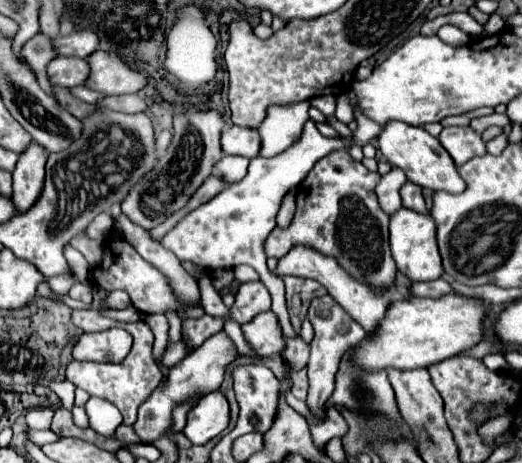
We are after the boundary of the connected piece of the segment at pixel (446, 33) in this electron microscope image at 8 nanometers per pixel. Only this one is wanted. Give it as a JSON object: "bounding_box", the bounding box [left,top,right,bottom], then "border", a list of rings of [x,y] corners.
{"bounding_box":[436,25,470,47],"border":[[[444,25],[444,27],[440,27],[436,35],[438,35],[444,43],[454,45],[454,47],[458,47],[458,45],[468,45],[468,43],[470,43],[470,37],[468,37],[466,33],[462,33],[462,31],[460,31],[458,27],[454,27],[454,25]]]}

